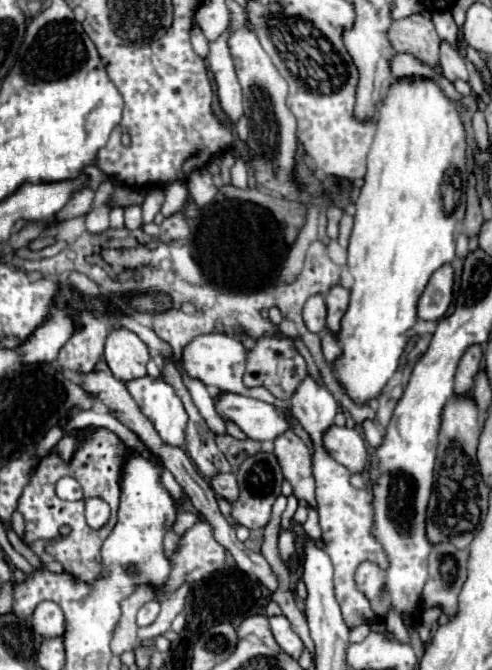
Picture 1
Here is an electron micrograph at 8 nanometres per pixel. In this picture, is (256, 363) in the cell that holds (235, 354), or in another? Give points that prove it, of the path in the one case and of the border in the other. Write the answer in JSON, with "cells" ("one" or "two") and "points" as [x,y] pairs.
{"cells":"two","points":[[248,348],[246,370],[243,376],[245,386],[249,388],[266,388],[273,396],[289,401]]}

